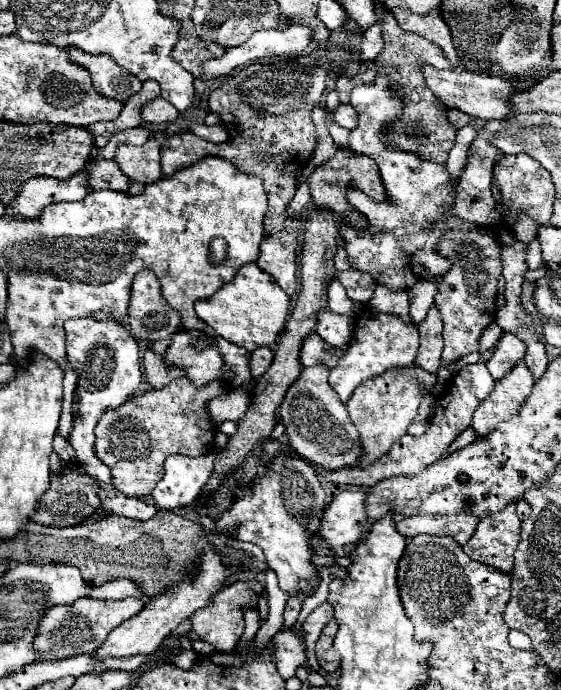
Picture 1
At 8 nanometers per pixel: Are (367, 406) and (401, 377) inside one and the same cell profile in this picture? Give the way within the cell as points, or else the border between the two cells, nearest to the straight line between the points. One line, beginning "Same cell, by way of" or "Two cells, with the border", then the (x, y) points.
Same cell, by way of (389, 398)

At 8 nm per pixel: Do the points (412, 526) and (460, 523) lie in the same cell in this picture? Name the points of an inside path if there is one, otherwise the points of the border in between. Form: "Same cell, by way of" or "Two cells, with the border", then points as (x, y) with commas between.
Same cell, by way of (436, 527)

